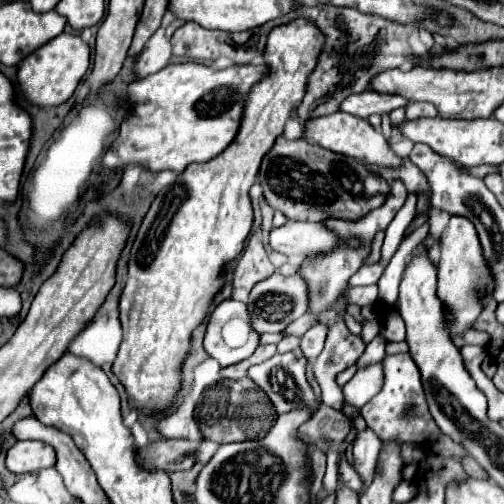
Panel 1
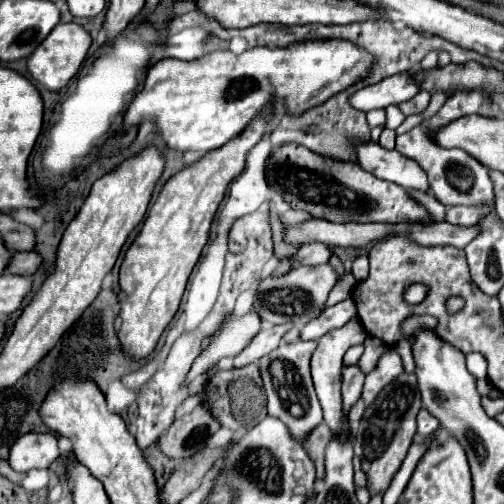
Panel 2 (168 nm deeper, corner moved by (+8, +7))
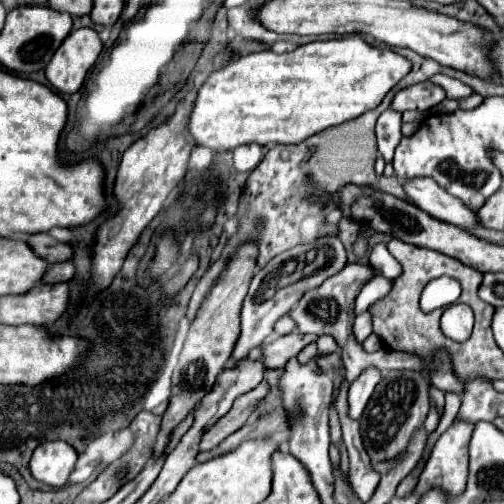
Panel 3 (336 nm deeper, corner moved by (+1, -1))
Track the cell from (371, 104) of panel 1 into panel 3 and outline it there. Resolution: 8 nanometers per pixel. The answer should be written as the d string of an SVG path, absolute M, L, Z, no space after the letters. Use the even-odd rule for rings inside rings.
M421 82L421 84L413 84L413 86L407 86L407 88L399 90L393 96L391 110L397 110L397 112L405 112L405 110L425 112L425 110L437 106L443 100L445 100L443 88L433 86L431 82Z

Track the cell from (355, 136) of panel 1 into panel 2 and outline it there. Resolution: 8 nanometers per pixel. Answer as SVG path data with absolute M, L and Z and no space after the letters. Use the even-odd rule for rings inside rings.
M362 142L356 144L356 154L358 164L366 172L372 172L376 178L398 184L406 190L420 190L430 194L428 176L424 170L414 160L404 158L396 150L384 150L380 144Z

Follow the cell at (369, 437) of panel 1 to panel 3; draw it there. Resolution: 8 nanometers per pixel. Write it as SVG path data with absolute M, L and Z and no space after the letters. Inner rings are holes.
M369 368L367 372L363 372L363 376L359 376L359 380L351 382L349 404L351 404L351 416L355 416L355 420L361 418L361 414L371 398L371 392L375 390L379 380L381 380L381 372L375 372L375 368Z

